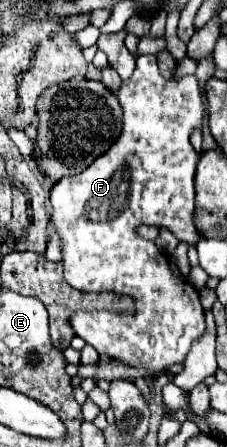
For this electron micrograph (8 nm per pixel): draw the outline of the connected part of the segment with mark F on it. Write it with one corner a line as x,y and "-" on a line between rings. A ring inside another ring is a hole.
138,56
134,74
126,82
122,82
122,86
116,90
116,98
124,110
122,132
118,140
80,176
64,178
54,184
50,192
50,224
60,236
64,280
72,288
80,292
114,292
118,296
130,296
134,300
132,314
110,310
74,310
70,316
70,324
76,336
94,346
98,354
110,356
112,360
126,366
144,368
158,374
186,360
192,344
204,336
206,322
204,310
198,300
198,290
188,280
176,276
170,268
168,256
160,252
154,242
140,238
136,228
140,224
166,227
180,242
191,245
196,245
200,239
193,223
196,194
194,172
198,152
192,148
190,136
196,128
202,128
204,102
198,78
194,74
180,78
174,76
166,80
160,74
154,56

